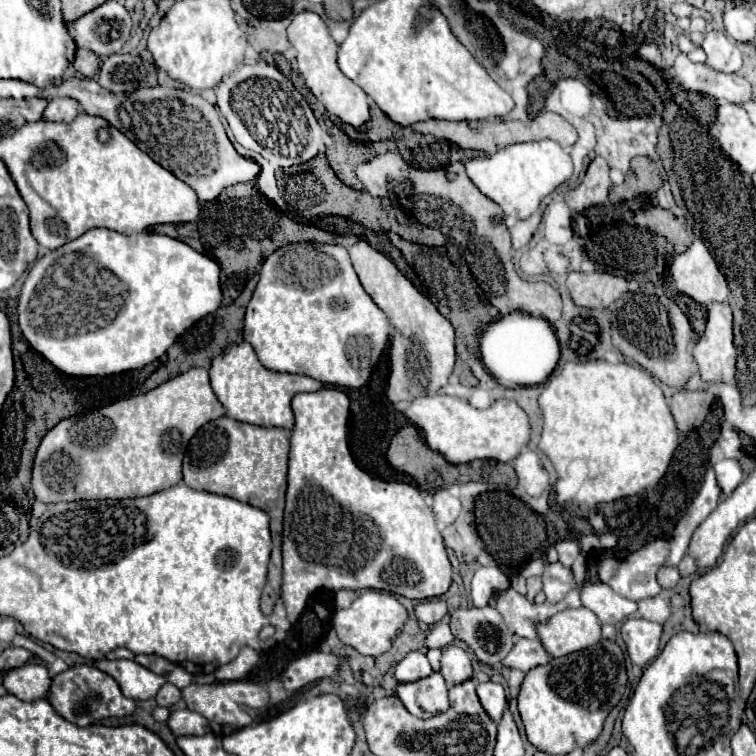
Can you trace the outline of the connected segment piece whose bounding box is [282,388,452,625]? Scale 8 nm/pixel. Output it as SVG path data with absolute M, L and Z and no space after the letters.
M338 388L300 392L292 398L296 422L290 438L288 490L282 532L282 600L291 625L298 622L308 596L318 588L372 588L412 600L424 600L444 594L452 582L452 566L448 562L442 536L436 530L432 510L424 502L420 490L406 482L386 482L374 478L354 462L346 442L348 406L348 396Z

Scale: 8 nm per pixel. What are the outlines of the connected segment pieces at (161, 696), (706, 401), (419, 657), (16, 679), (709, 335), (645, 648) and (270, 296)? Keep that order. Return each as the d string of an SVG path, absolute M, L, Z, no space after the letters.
M166 682L166 684L158 690L158 694L156 694L156 702L158 702L160 706L166 706L166 708L174 706L180 698L182 698L180 688L174 686L174 684L170 684L170 682Z
M678 390L670 398L670 410L680 432L688 434L692 428L698 428L712 404L714 396L708 390Z
M408 652L398 664L396 664L396 680L398 682L414 682L414 680L420 680L420 678L426 678L430 676L434 670L426 658L426 654L422 652Z
M26 664L4 674L4 686L20 700L40 700L50 694L52 678L46 666Z
M728 302L708 304L706 330L694 346L694 360L706 382L728 382L736 374L732 308Z
M628 618L622 624L622 638L628 648L628 656L632 664L646 666L650 660L658 656L662 626L644 618Z
M294 242L270 254L262 264L260 280L244 318L244 340L252 344L258 360L268 370L304 374L322 384L346 388L360 388L366 384L372 366L378 362L388 342L388 330L388 318L372 298L364 294L364 288L352 270L348 250L338 244L320 242Z

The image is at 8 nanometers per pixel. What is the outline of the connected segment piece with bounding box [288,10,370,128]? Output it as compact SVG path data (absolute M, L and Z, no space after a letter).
M304 10L292 18L292 22L288 26L288 40L298 52L296 54L298 68L300 68L300 74L302 74L306 86L312 90L312 94L326 106L326 110L330 114L338 116L346 124L352 124L354 128L360 128L370 118L368 94L358 84L354 84L350 78L346 78L342 74L342 70L338 68L338 64L336 64L338 44L330 36L326 22L318 14Z

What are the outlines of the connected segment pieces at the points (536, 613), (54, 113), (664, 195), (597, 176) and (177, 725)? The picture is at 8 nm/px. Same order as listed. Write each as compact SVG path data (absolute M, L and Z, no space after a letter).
M514 588L500 592L496 596L496 604L494 604L494 608L502 614L508 630L514 636L522 636L522 638L536 638L534 622L544 622L560 610L578 608L578 606L582 606L582 602L580 602L580 596L576 594L576 590L568 592L566 598L560 600L558 604L550 604L550 602L532 604L530 600L520 596Z
M56 98L50 100L48 106L42 112L42 120L50 120L50 122L72 122L72 118L76 118L80 112L80 106L76 100L72 98Z
M665 180L664 185L656 191L655 197L660 207L670 210L673 214L676 214L676 216L683 212L676 204L667 180Z
M596 156L586 170L584 180L580 182L580 186L576 186L574 190L564 194L566 204L580 212L588 206L596 206L596 204L604 204L610 192L610 176L608 176L608 164L604 158Z
M172 710L168 718L168 726L174 736L184 736L184 734L202 736L210 732L208 720L192 710Z

